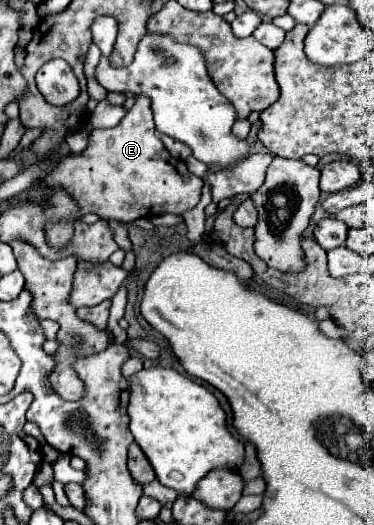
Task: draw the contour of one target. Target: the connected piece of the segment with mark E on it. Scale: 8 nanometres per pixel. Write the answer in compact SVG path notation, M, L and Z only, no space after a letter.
M136 96L134 106L128 110L128 114L120 120L118 126L108 130L92 130L88 148L82 154L70 154L64 160L60 160L54 172L44 178L44 184L46 188L58 188L58 186L64 188L80 204L82 214L94 212L100 218L122 220L122 222L132 222L144 216L156 216L166 212L182 216L184 212L192 210L200 202L200 194L204 186L204 182L188 170L186 162L174 160L168 154L168 150L156 136L150 98L146 96Z

